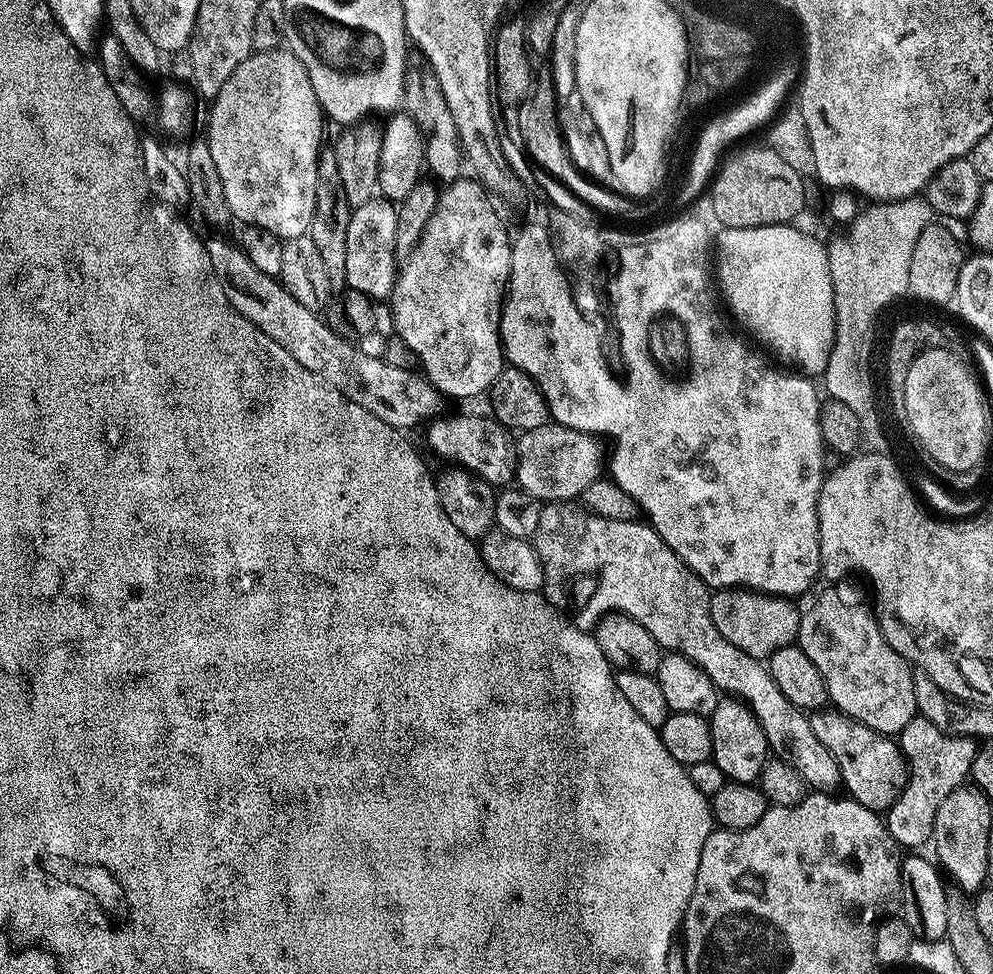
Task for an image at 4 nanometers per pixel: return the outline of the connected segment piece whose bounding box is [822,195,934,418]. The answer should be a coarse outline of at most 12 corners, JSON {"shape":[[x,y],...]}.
{"shape":[[927,199],[872,202],[826,244],[836,341],[822,381],[870,409],[870,338],[904,288]]}

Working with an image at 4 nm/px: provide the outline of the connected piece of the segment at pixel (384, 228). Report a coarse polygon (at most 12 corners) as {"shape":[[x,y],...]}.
{"shape":[[355,205],[345,285],[387,301],[398,271],[397,205]]}

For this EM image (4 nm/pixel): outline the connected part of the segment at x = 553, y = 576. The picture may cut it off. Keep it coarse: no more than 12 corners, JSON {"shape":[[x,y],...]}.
{"shape":[[541,507],[542,593],[585,630],[646,626],[746,701],[812,792],[834,754],[761,661],[726,642],[712,592],[647,522]]}

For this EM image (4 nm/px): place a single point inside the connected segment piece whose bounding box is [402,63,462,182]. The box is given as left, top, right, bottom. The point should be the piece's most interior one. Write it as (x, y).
(423, 99)

